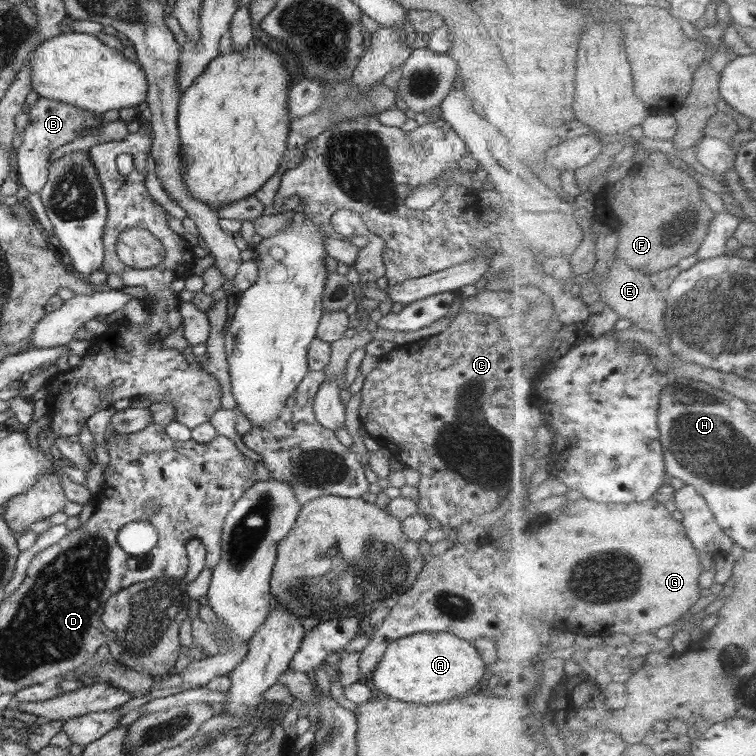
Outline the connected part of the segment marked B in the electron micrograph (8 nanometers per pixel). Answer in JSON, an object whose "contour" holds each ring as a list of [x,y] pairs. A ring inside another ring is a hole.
{"contour":[[[39,98],[34,106],[29,108],[28,114],[32,121],[21,133],[24,142],[16,149],[14,160],[16,161],[17,182],[22,184],[28,193],[32,194],[40,193],[47,183],[50,153],[55,148],[68,144],[72,139],[78,137],[84,129],[98,128],[102,122],[99,122],[101,116],[99,113],[47,98]]]}

